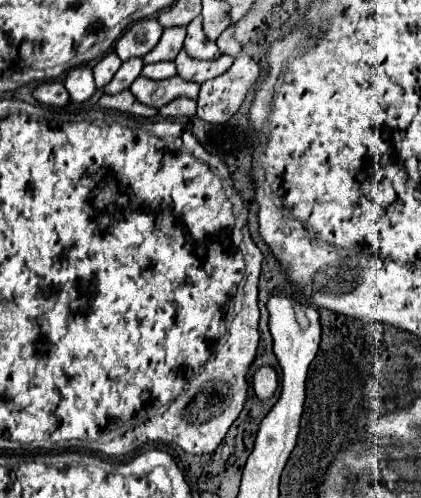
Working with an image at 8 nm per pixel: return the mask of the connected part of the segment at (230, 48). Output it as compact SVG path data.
M233 24L217 38L217 46L221 48L221 52L223 54L229 54L229 56L237 56L239 52L241 52L241 44L235 40L235 36L233 36Z

